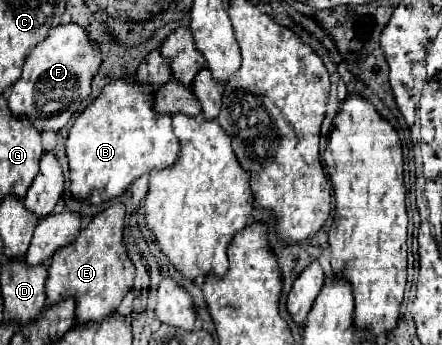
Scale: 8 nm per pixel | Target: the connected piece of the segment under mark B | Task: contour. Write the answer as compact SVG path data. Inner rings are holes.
M111 82L103 88L101 96L91 102L85 112L79 114L73 128L69 130L65 154L69 160L69 180L71 196L85 204L103 204L111 198L121 196L133 180L141 178L151 170L163 170L177 160L179 142L171 128L171 118L153 118L153 98L145 90L137 90L135 82Z

